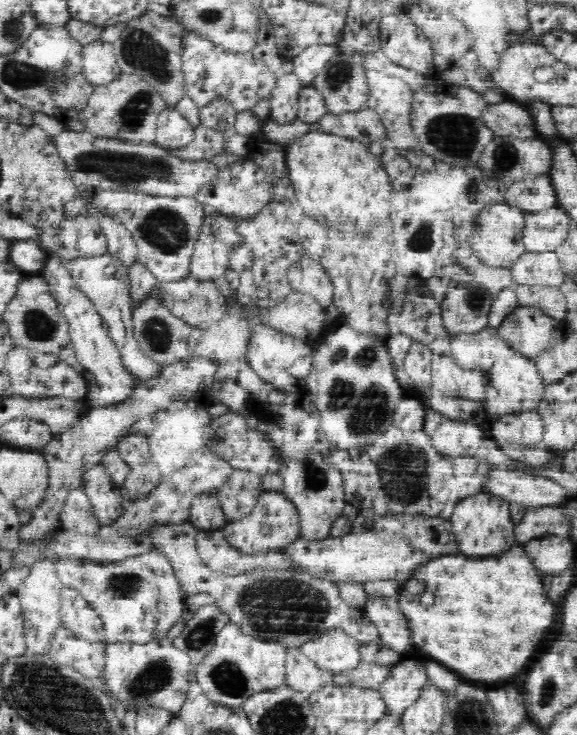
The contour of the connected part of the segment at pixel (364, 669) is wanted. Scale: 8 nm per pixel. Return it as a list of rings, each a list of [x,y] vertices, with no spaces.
[[[361,662],[354,669],[340,676],[329,678],[339,686],[375,689],[388,676],[389,667],[379,662]]]

